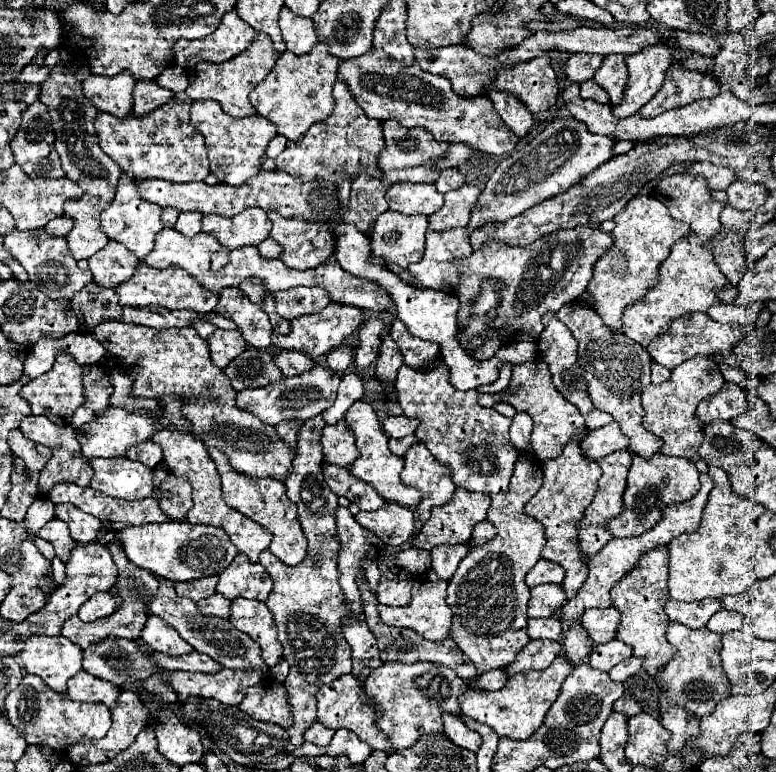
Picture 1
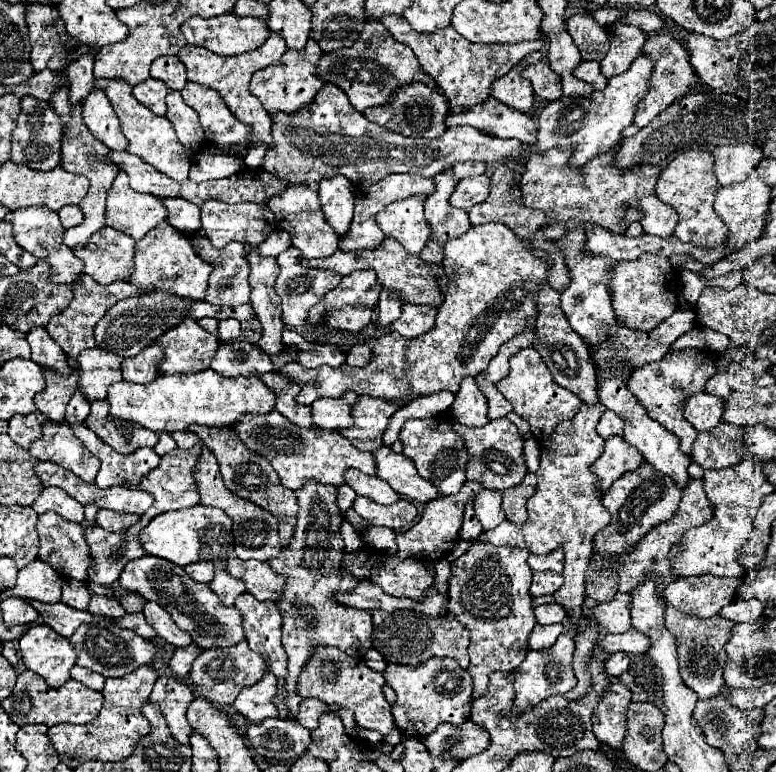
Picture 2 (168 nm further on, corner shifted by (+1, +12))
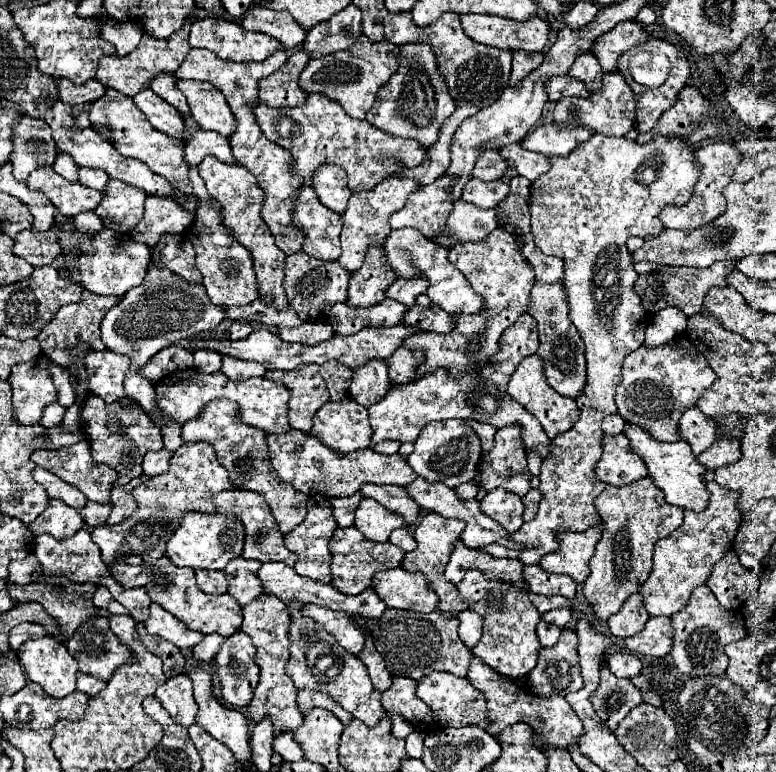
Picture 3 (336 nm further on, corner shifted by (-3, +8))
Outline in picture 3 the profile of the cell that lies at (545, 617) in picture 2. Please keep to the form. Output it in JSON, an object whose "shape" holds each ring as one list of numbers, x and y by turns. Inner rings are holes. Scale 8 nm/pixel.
{"shape":[[554,609,554,611,548,611,542,615,542,619,546,623,552,623,552,625,558,625,558,627,566,627,572,619,572,613,570,609]]}

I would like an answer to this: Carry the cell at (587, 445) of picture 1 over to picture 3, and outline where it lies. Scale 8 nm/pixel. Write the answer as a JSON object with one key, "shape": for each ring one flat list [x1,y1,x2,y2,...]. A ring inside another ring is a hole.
{"shape":[[614,413,614,415,608,415,604,421,602,421,602,431,606,435,620,435,624,431,624,419]]}

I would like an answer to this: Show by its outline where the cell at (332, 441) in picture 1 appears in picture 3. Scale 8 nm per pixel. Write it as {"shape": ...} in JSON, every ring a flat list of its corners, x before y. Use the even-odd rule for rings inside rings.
{"shape":[[532,315,520,317,512,327,508,327,500,339,502,349,500,355,494,355,490,359,488,367,484,367,476,375,462,375,460,379,448,379,446,375,426,375,424,379,416,383,408,383,408,387,400,387,400,391,388,391,380,401,368,407,370,413,370,425,374,429,372,445,378,445,382,441,396,439,400,443,414,441,420,435,420,429,430,421,440,419,476,419,482,423,492,423,494,427,506,427,512,423,518,423,522,427,522,441,526,447,536,447,544,457,548,457,548,445,550,439,544,435,540,423,534,415,530,415,520,403,512,401,506,393,508,379,512,377,514,369,520,365,520,361,528,355,534,355,538,351,538,329,536,319]]}

